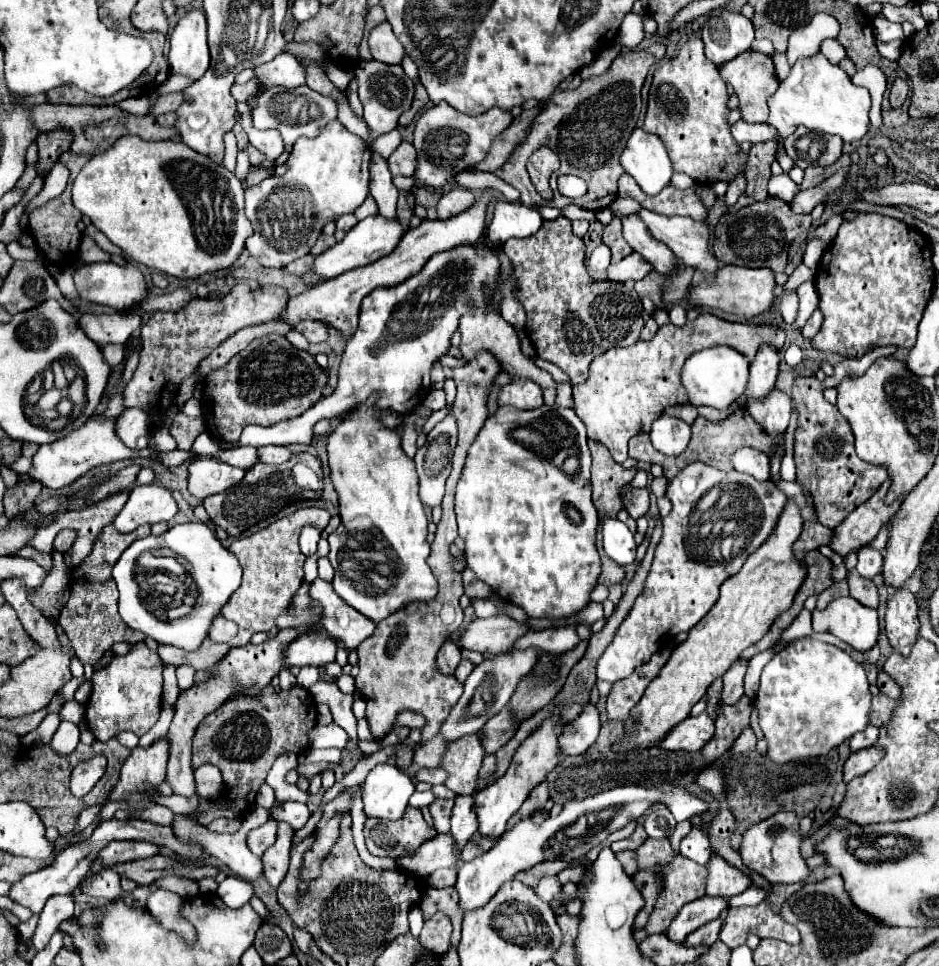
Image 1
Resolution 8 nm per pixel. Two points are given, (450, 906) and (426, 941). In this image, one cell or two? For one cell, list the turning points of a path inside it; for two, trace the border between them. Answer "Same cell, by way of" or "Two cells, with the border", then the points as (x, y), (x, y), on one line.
Two cells, with the border (425, 919), (428, 919), (431, 915), (433, 915), (433, 913), (436, 912), (446, 913), (451, 918), (451, 946)

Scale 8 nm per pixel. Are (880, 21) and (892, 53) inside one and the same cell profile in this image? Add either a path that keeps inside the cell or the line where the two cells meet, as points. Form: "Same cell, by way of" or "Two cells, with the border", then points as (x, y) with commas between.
Two cells, with the border (876, 42), (890, 43), (896, 40), (904, 41)

